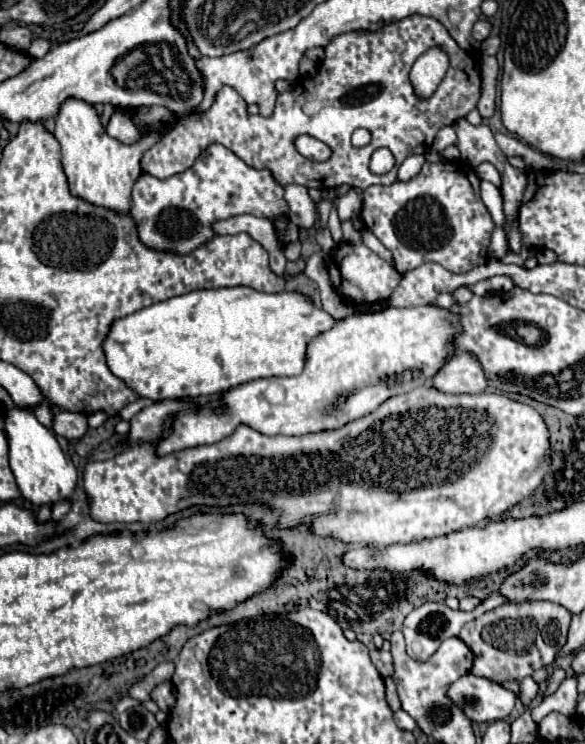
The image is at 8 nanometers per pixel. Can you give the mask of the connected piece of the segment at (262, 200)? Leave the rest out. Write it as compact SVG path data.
M217 143L207 147L191 169L169 179L141 175L133 185L131 215L141 243L155 251L189 255L215 237L213 223L245 213L273 221L273 225L277 225L277 241L285 247L283 235L289 223L285 189L275 183L267 169L249 167L241 157Z

